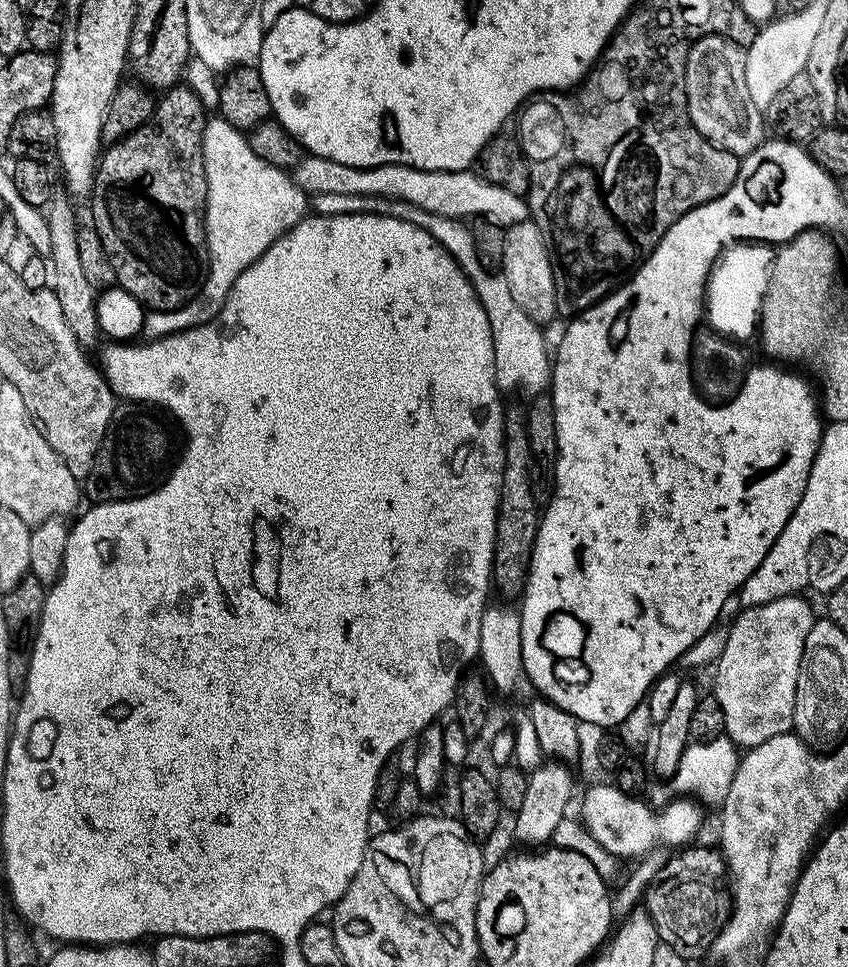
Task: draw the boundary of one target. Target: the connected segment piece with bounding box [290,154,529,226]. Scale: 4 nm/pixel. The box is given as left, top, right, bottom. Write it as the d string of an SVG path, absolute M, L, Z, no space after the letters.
M311 154L301 155L295 168L291 169L292 181L298 185L309 197L320 194L348 194L348 195L380 195L390 199L405 200L414 207L433 212L434 214L457 218L483 218L501 226L520 224L529 219L528 202L524 196L514 194L510 190L502 190L502 186L492 184L483 176L472 170L462 172L427 172L421 168L411 168L401 164L383 164L373 168L359 168L346 166L346 162L334 162L330 158L322 158Z

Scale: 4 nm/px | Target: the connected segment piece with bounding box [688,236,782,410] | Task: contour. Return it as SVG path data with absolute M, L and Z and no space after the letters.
M732 236L732 240L724 240L720 248L716 248L716 256L708 260L708 272L704 272L704 284L700 284L700 308L696 308L696 320L692 320L688 332L688 388L692 388L692 396L704 404L704 408L718 410L728 408L731 404L737 404L744 397L744 388L748 388L748 374L742 372L740 366L732 366L726 360L722 360L716 352L716 326L708 326L708 310L710 308L710 288L716 268L722 266L724 258L740 248L752 248L752 250L766 250L766 256L776 256L781 249L781 244L776 240L768 240L768 236Z

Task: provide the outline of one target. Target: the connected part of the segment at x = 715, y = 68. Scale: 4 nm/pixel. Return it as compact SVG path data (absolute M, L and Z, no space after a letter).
M703 36L688 52L684 75L688 113L698 134L710 144L746 157L766 139L766 116L746 86L746 52L727 36Z

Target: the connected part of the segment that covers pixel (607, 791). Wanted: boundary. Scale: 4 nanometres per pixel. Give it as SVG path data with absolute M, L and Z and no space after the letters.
M615 783L596 784L584 796L584 805L581 806L579 815L582 817L582 823L587 828L598 843L602 845L612 856L623 858L623 856L634 856L633 858L641 858L648 853L654 853L658 845L669 846L668 844L680 844L676 846L684 846L696 836L696 831L700 828L700 809L701 805L692 798L676 798L673 804L668 804L661 810L660 816L656 812L651 812L643 799L635 796L628 796L623 793Z

